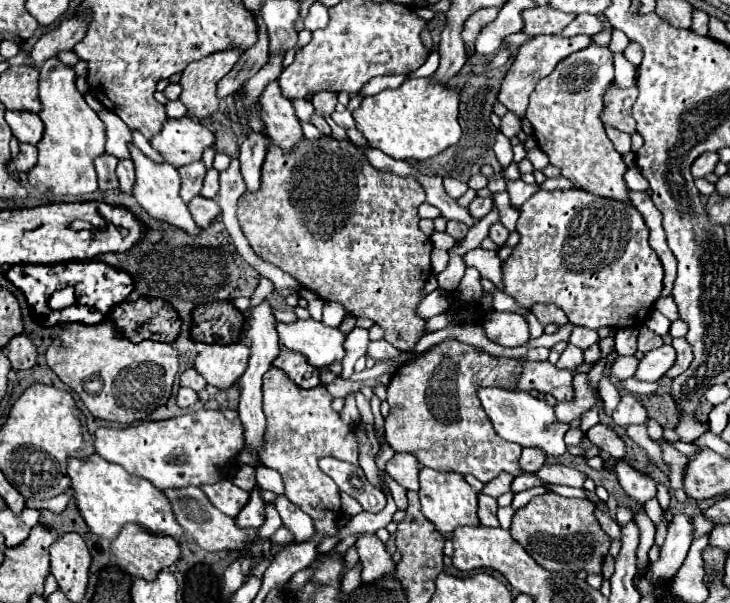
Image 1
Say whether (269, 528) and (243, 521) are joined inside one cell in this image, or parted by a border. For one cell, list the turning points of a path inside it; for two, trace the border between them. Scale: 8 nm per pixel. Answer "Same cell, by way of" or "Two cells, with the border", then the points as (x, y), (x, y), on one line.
Two cells, with the border (256, 531), (259, 528), (261, 528), (261, 526), (265, 523), (265, 510), (267, 504)

